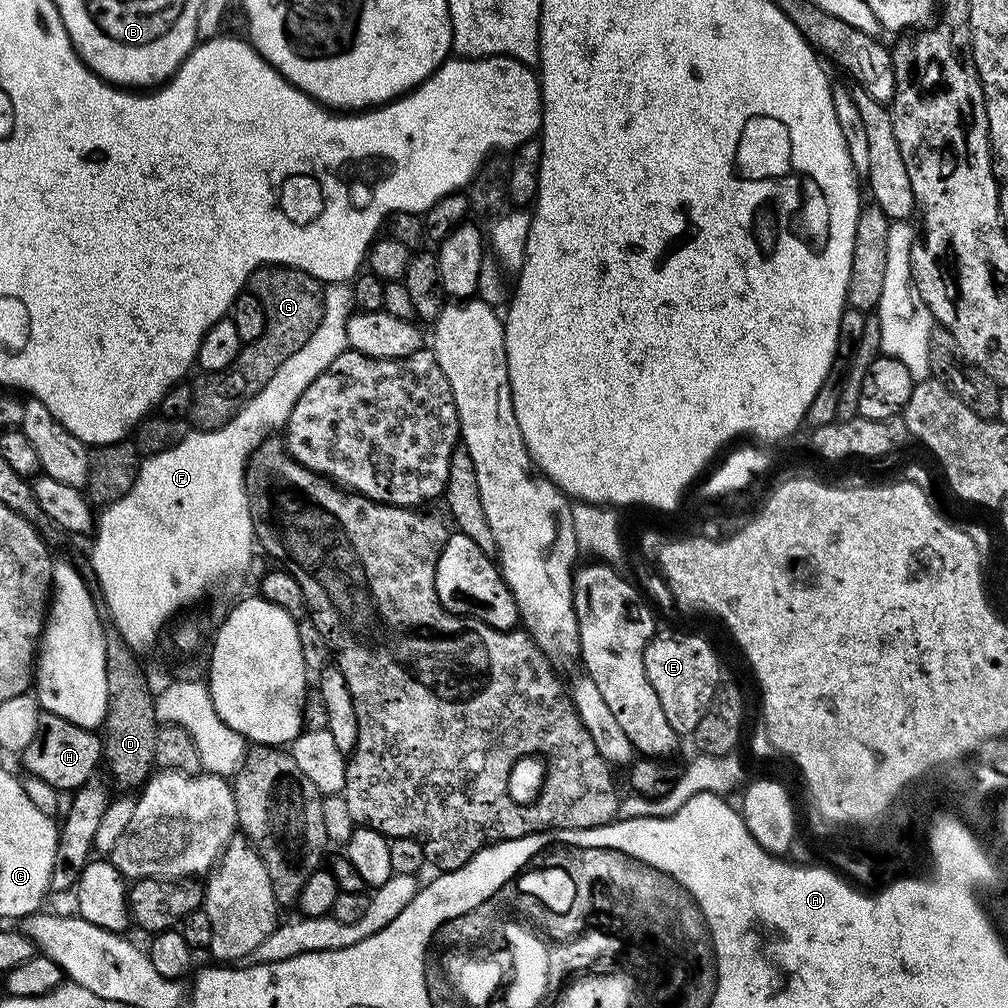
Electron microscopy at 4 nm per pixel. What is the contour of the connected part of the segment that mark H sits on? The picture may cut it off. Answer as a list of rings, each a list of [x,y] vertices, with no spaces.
[[[41,711],[34,742],[24,748],[22,759],[25,770],[37,776],[41,785],[48,785],[64,794],[71,793],[81,788],[91,776],[97,775],[102,764],[102,740],[91,728],[74,726],[74,722],[58,718],[58,714]]]

